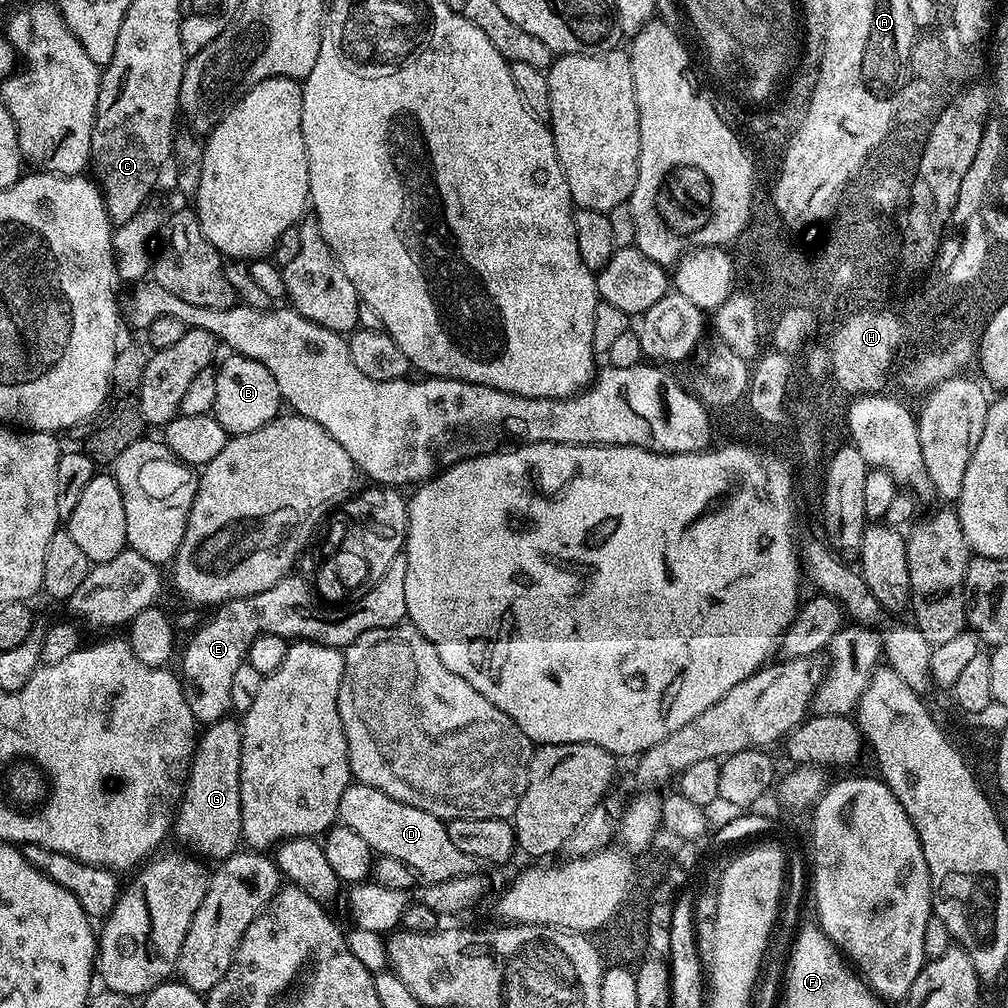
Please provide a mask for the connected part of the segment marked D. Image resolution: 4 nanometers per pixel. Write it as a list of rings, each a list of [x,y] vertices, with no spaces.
[[[359,782],[349,784],[342,794],[342,802],[338,802],[338,810],[339,823],[359,834],[373,853],[406,862],[421,881],[437,884],[473,871],[472,857],[462,854],[462,850],[450,842],[445,821],[434,814],[426,814],[426,810],[418,810],[418,806],[406,806],[406,802],[390,798],[382,794],[382,790],[374,790],[374,786]]]

